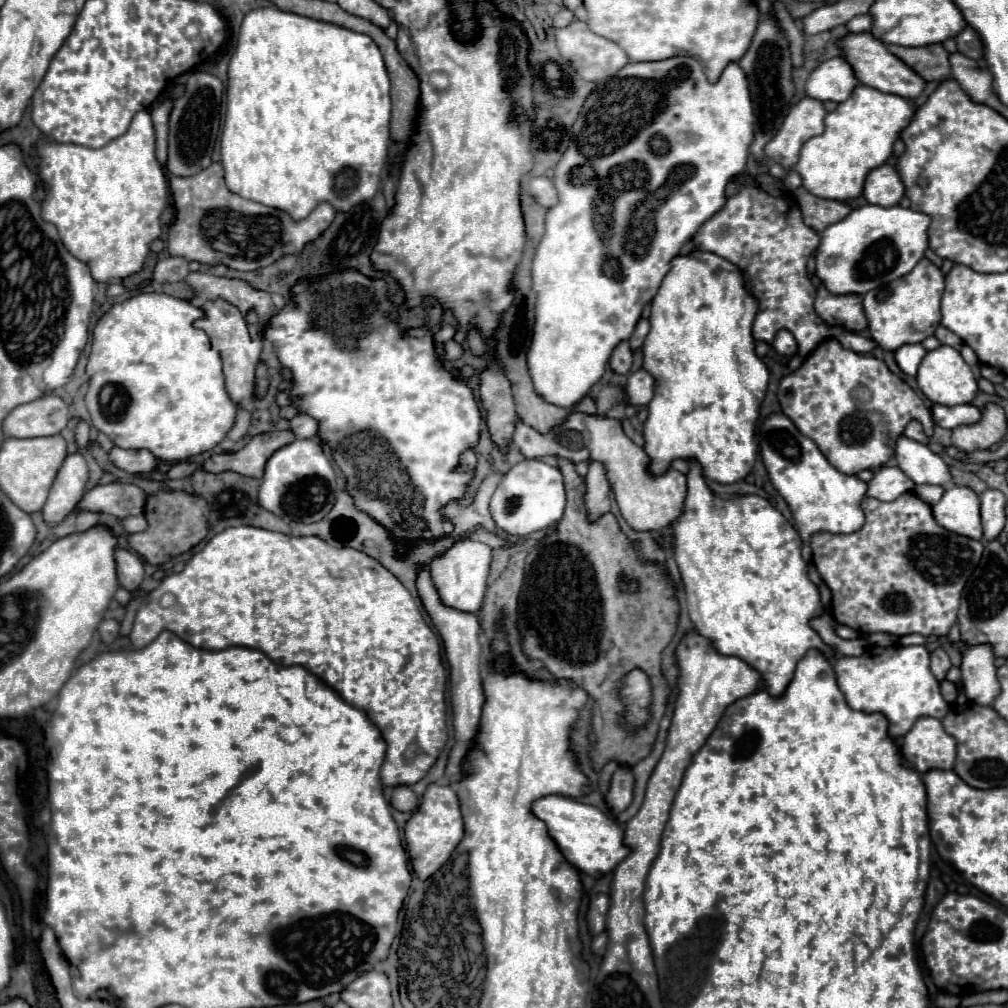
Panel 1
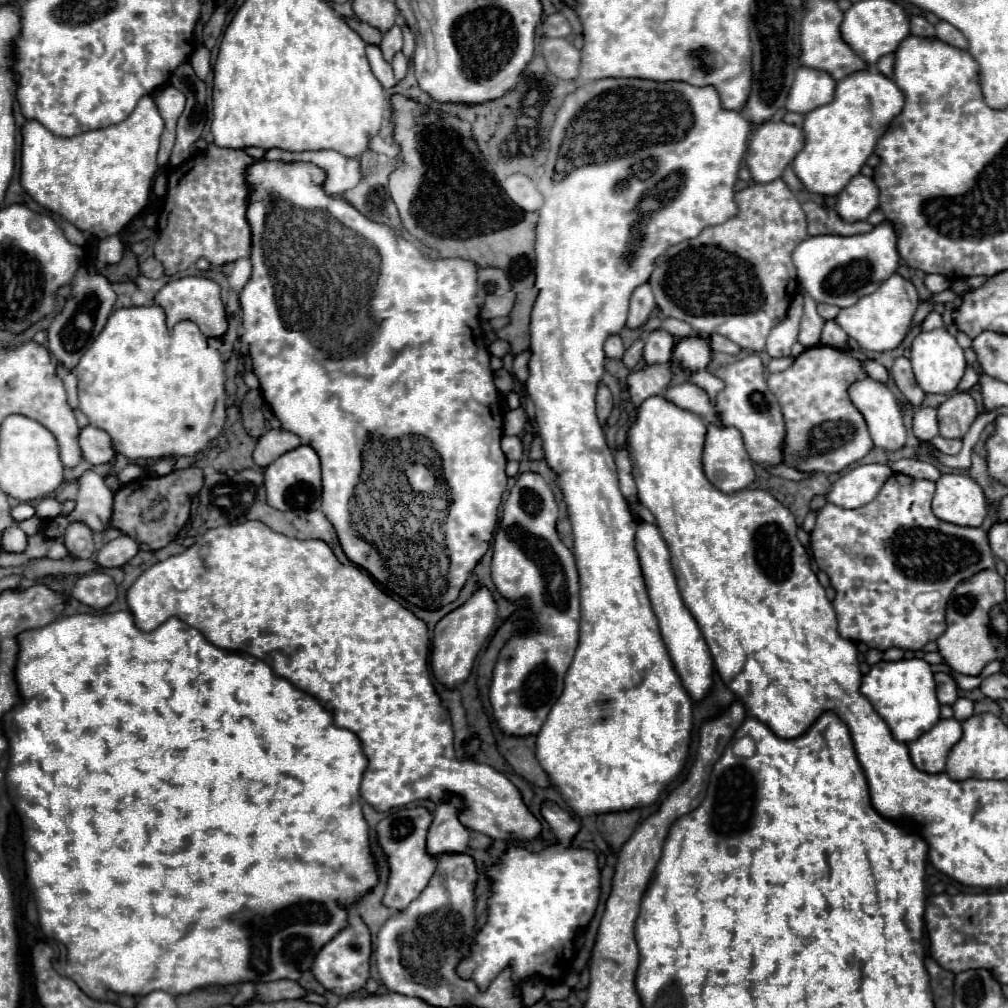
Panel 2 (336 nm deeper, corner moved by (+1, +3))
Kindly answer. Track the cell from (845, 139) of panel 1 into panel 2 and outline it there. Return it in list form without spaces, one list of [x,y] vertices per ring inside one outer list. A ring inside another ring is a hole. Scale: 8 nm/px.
[[[863,69],[863,71],[855,71],[847,75],[845,79],[839,79],[835,87],[835,99],[829,105],[817,107],[805,115],[805,123],[803,123],[805,145],[793,159],[793,171],[801,179],[805,189],[817,195],[835,195],[843,191],[849,179],[861,171],[867,157],[873,153],[877,139],[885,133],[885,127],[889,127],[889,123],[901,113],[903,103],[905,99],[899,87],[889,77],[881,75],[879,71]]]

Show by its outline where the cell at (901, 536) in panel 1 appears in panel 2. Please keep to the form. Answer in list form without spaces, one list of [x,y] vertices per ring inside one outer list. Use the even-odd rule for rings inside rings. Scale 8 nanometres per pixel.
[[[893,473],[871,503],[855,511],[845,511],[843,507],[827,503],[819,511],[815,529],[811,531],[811,551],[817,567],[829,575],[831,585],[837,591],[833,607],[837,613],[841,637],[855,639],[855,643],[865,643],[869,649],[877,651],[891,647],[919,651],[925,643],[935,641],[945,631],[947,623],[945,613],[923,613],[913,605],[913,599],[927,591],[941,591],[943,595],[949,595],[949,591],[953,591],[959,581],[969,579],[979,571],[995,569],[987,533],[981,527],[959,527],[937,519],[931,511],[933,493],[933,481]]]

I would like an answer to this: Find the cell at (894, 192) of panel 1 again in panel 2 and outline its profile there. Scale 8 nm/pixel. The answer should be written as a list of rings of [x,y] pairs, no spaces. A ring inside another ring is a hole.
[[[857,175],[837,195],[835,211],[847,223],[865,221],[871,211],[877,209],[877,185],[871,177]]]

